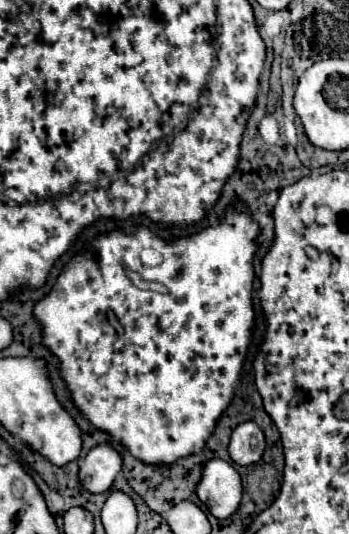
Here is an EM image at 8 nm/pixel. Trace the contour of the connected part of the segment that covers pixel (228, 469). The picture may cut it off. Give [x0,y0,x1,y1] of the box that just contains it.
[198,460,242,518]

